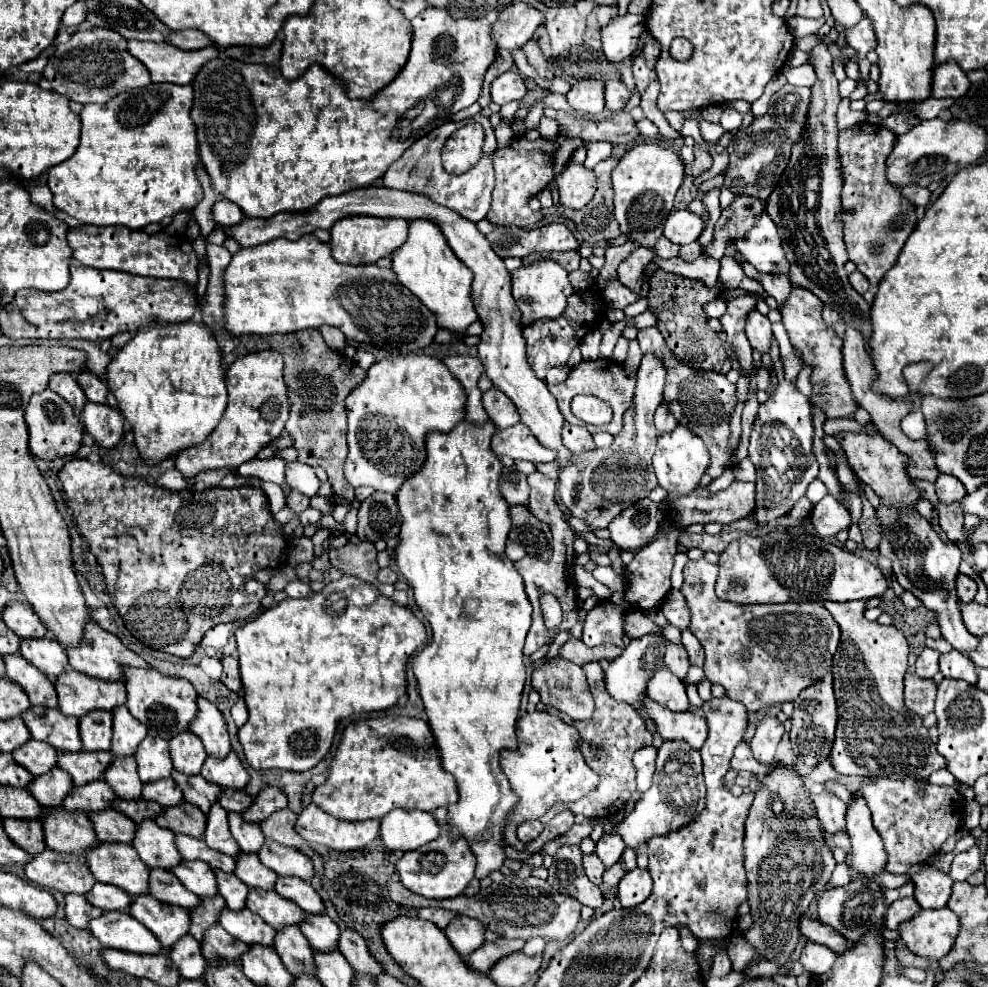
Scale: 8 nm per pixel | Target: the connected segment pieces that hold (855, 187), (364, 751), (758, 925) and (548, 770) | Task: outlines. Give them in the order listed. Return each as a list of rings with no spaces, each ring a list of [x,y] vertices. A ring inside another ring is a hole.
[[[857,123],[839,133],[839,157],[843,163],[843,225],[845,225],[845,243],[849,259],[857,269],[869,279],[875,289],[881,277],[895,265],[901,255],[901,249],[917,225],[915,207],[901,195],[901,191],[887,183],[885,179],[885,159],[891,153],[895,135],[871,123]]]
[[[395,715],[353,721],[343,733],[329,779],[313,793],[315,805],[347,821],[381,819],[397,807],[433,813],[437,807],[449,807],[457,801],[457,783],[441,767],[441,755],[429,723],[425,719]]]
[[[781,763],[781,769],[773,769],[763,779],[761,789],[755,791],[745,827],[745,869],[753,925],[743,935],[759,955],[777,963],[785,963],[791,957],[801,935],[799,921],[809,903],[825,889],[835,865],[801,775]],[[769,797],[781,797],[789,817],[769,817]]]
[[[527,713],[517,721],[517,749],[513,751],[503,751],[501,753],[501,769],[509,779],[509,785],[513,789],[513,793],[519,797],[517,809],[513,809],[513,813],[509,813],[509,821],[505,823],[505,839],[509,845],[523,849],[523,843],[517,839],[515,829],[521,821],[529,821],[529,819],[537,819],[541,815],[547,813],[547,809],[557,803],[557,801],[577,801],[579,797],[583,797],[585,793],[589,793],[593,787],[597,787],[597,773],[585,763],[581,749],[577,745],[579,737],[577,737],[577,729],[573,725],[567,725],[565,721],[561,721],[557,715],[549,715],[549,713]]]

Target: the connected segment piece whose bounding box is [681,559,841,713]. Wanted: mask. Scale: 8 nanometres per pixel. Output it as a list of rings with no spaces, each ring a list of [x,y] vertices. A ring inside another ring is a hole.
[[[705,559],[689,561],[683,569],[683,595],[691,609],[691,633],[701,641],[705,649],[703,671],[711,683],[719,683],[727,689],[733,701],[743,703],[749,713],[767,711],[785,701],[795,701],[795,697],[813,681],[821,681],[831,669],[831,659],[839,645],[839,625],[831,613],[817,601],[805,603],[785,603],[785,605],[733,605],[725,603],[715,595],[719,567]]]

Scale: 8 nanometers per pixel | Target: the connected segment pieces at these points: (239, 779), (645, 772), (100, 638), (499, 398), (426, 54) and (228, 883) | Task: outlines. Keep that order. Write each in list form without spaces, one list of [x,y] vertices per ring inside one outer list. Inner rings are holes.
[[[233,751],[225,761],[207,757],[201,775],[205,777],[205,781],[213,781],[213,785],[221,789],[245,789],[249,783],[249,773]]]
[[[643,747],[633,755],[633,763],[637,769],[637,789],[641,793],[645,793],[651,785],[651,777],[655,771],[655,757],[657,757],[655,747]]]
[[[97,623],[85,627],[81,647],[67,649],[71,669],[105,681],[125,681],[123,667],[149,667],[137,653],[129,651],[115,635]]]
[[[489,389],[483,393],[483,407],[485,407],[489,419],[497,425],[497,429],[507,429],[521,421],[521,417],[517,417],[517,409],[513,409],[513,403],[509,401],[509,397],[505,397],[505,393],[501,393],[499,389]]]
[[[429,7],[423,13],[419,13],[411,25],[413,25],[413,43],[411,43],[411,53],[409,53],[409,61],[407,65],[399,71],[399,75],[385,87],[381,89],[373,99],[349,99],[345,95],[345,89],[341,83],[337,83],[323,67],[319,65],[311,65],[299,79],[295,81],[287,81],[281,71],[277,67],[269,67],[269,65],[247,65],[235,59],[229,59],[225,53],[221,53],[217,59],[205,63],[201,67],[201,71],[197,73],[195,81],[193,81],[193,89],[195,89],[195,101],[193,101],[193,109],[191,109],[191,117],[197,125],[197,141],[199,141],[199,157],[203,167],[209,173],[211,179],[211,187],[223,195],[225,199],[233,201],[235,205],[239,205],[239,209],[243,211],[243,215],[257,215],[257,217],[273,217],[277,213],[305,213],[309,209],[313,209],[313,205],[317,205],[321,199],[325,199],[327,195],[341,195],[345,191],[353,191],[353,189],[363,189],[363,187],[371,187],[375,185],[383,173],[387,171],[387,167],[397,161],[405,149],[409,149],[417,139],[429,135],[433,129],[441,127],[443,123],[447,123],[457,111],[473,105],[479,95],[481,95],[481,87],[483,87],[483,77],[485,71],[489,69],[489,65],[495,61],[497,55],[497,45],[491,39],[491,27],[493,21],[497,21],[497,13],[491,11],[489,15],[481,17],[481,19],[453,19],[445,9],[435,9]]]
[[[217,871],[217,883],[219,883],[219,893],[227,901],[227,907],[231,911],[241,911],[245,909],[245,897],[249,895],[249,887],[235,875],[221,873]]]

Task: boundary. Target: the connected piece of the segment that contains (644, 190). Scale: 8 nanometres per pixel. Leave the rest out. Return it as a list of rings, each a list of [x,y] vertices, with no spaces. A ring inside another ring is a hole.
[[[639,143],[629,149],[613,169],[613,191],[615,191],[615,219],[623,233],[629,233],[641,247],[653,247],[661,237],[663,225],[673,211],[673,199],[683,183],[683,161],[679,155],[657,143]]]

